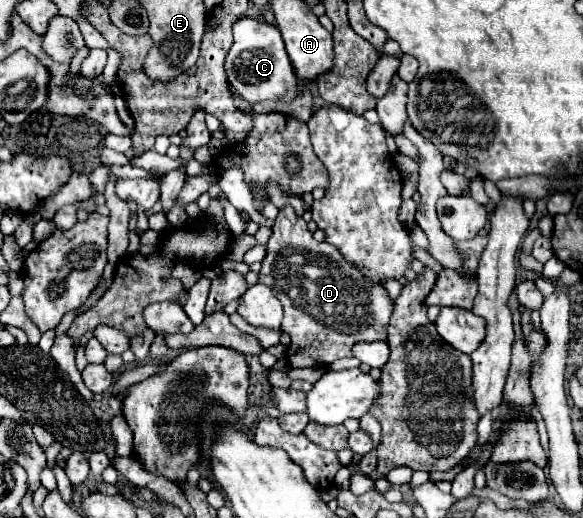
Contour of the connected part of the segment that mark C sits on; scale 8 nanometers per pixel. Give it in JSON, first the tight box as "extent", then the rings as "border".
{"extent":[225,18,297,102],"border":[[[239,18],[233,24],[235,42],[225,60],[227,80],[233,92],[237,92],[247,102],[261,102],[261,100],[293,100],[297,92],[297,76],[295,68],[287,56],[283,38],[279,30],[263,20],[255,18]]]}

